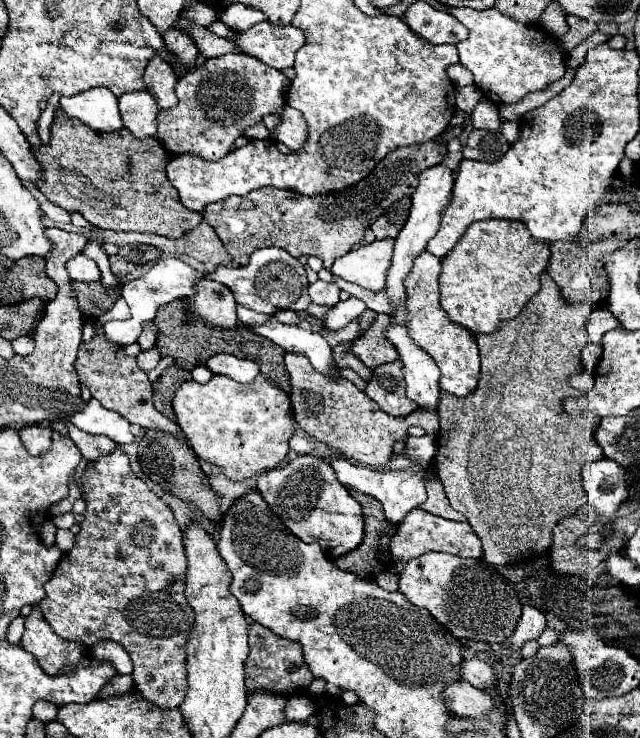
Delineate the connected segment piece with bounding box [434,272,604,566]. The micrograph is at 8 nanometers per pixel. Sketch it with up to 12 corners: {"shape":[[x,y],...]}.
{"shape":[[544,272],[440,396],[436,474],[484,560],[546,552],[604,458],[562,402],[594,308]]}

